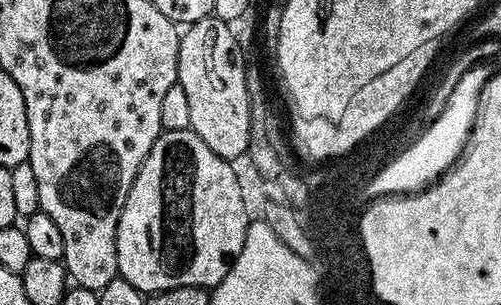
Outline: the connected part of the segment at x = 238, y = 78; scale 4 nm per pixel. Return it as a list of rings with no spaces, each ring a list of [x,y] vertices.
[[[216,16],[200,18],[181,34],[177,80],[187,92],[193,130],[220,158],[233,159],[249,148],[249,112],[243,50],[237,46],[227,22]]]

